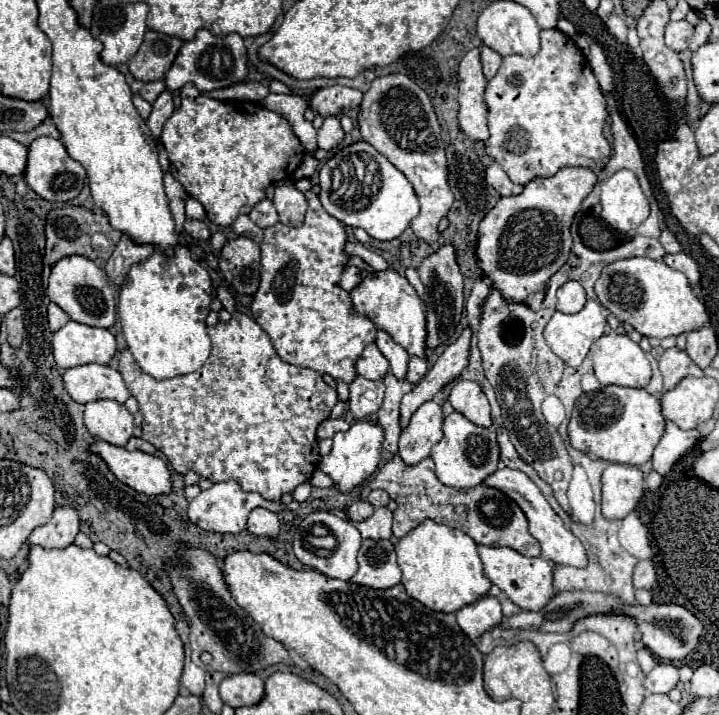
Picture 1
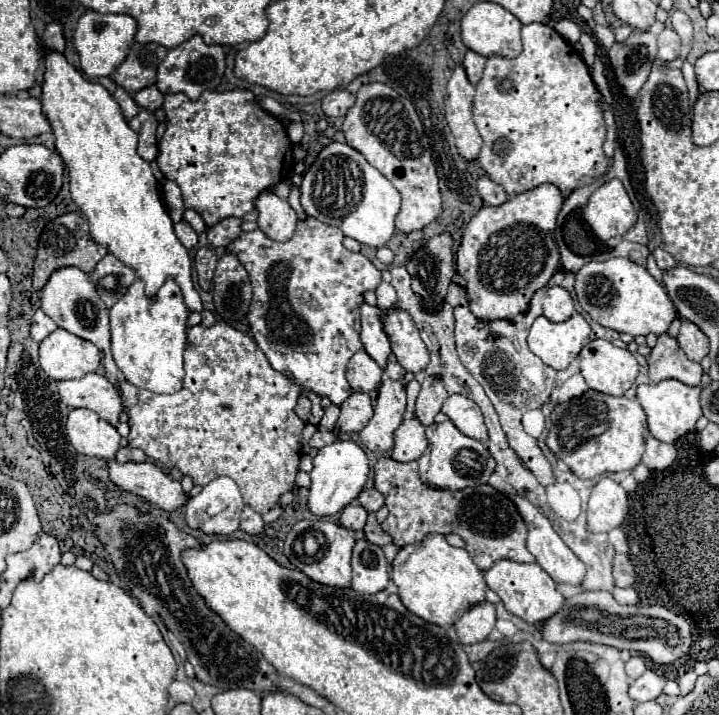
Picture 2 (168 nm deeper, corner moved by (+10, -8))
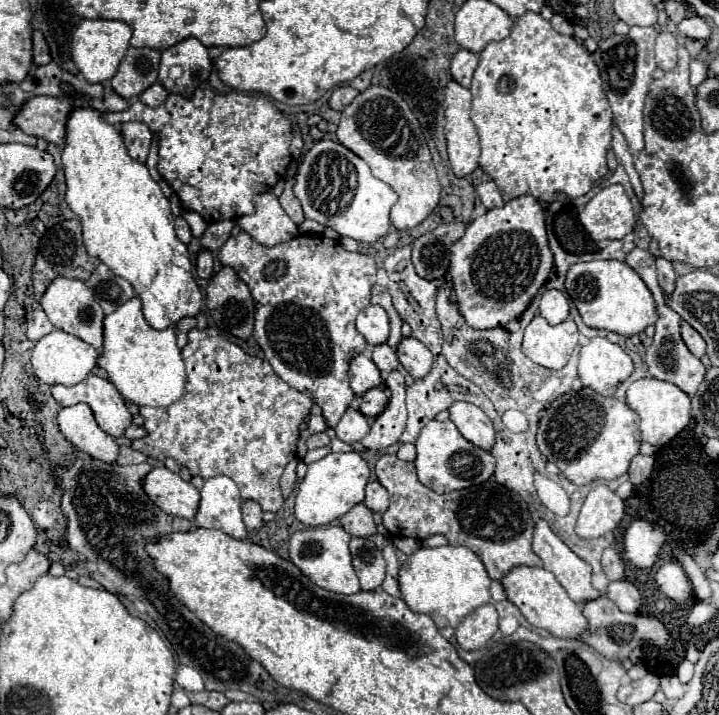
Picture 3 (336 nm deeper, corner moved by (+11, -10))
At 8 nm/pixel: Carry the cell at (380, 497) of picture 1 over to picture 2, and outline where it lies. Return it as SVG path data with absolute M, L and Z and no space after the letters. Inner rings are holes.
M374 487L364 489L364 491L360 493L358 501L360 501L360 505L362 505L366 511L378 511L378 509L384 505L382 493L380 493L378 489L374 489Z

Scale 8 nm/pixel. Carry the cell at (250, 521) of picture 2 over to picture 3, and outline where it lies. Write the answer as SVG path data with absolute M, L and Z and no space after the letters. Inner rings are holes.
M245 501L241 511L243 511L243 523L247 529L259 529L263 525L261 507L255 501Z

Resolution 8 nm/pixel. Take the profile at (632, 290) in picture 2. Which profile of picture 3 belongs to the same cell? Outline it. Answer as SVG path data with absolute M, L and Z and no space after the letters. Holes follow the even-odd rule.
M623 261L575 263L573 267L569 267L565 287L575 307L579 309L583 323L589 327L631 337L639 335L649 325L655 325L655 321L659 319L653 293L647 289L639 273Z

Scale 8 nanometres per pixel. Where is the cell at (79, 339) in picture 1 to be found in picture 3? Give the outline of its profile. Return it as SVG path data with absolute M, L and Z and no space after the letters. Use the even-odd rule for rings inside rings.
M55 329L53 333L49 333L49 335L45 335L43 339L37 341L37 345L33 349L31 363L33 363L35 375L43 383L47 383L47 385L55 385L55 383L61 383L61 385L77 385L79 381L83 381L95 369L97 359L99 359L99 353L89 343L81 341L75 335L69 335L65 331Z

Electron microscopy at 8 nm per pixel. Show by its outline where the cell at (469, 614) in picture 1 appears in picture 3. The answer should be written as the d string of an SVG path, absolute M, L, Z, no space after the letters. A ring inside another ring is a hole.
M491 603L471 611L461 621L461 625L457 627L457 633L455 633L459 647L465 649L465 651L485 647L487 641L497 631L497 619L499 619L497 611L495 611L495 607Z

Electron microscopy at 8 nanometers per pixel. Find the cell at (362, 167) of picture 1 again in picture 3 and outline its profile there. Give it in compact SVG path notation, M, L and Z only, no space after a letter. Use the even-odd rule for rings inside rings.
M321 139L305 155L295 177L295 197L301 201L307 219L335 229L341 237L373 245L387 235L389 211L397 193L383 181L375 179L369 165L337 141Z

